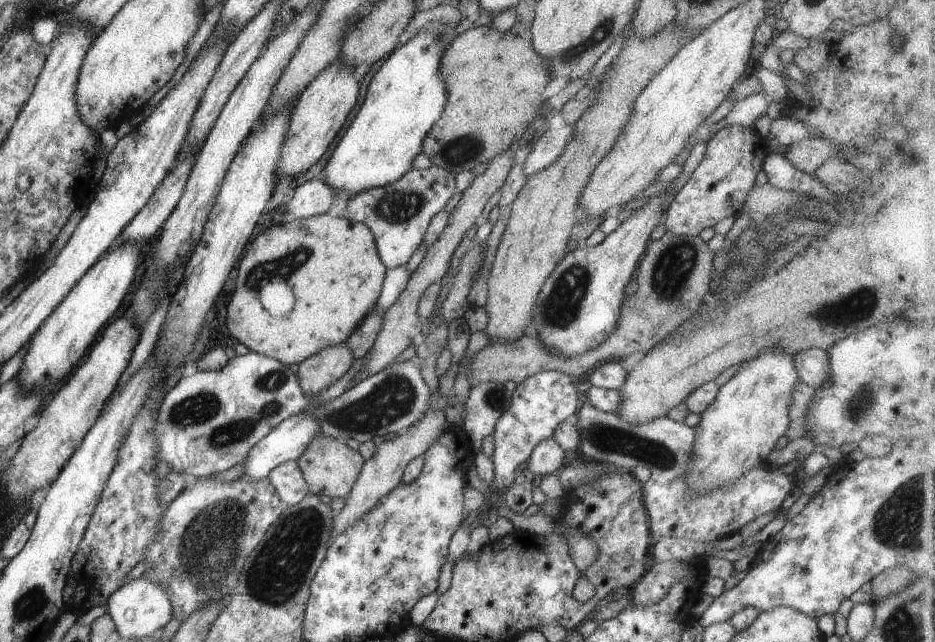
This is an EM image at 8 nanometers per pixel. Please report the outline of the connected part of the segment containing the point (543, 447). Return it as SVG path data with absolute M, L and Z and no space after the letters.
M554 437L543 440L532 451L527 460L527 474L533 479L538 479L548 473L557 473L562 466L566 465L567 453L554 440Z

